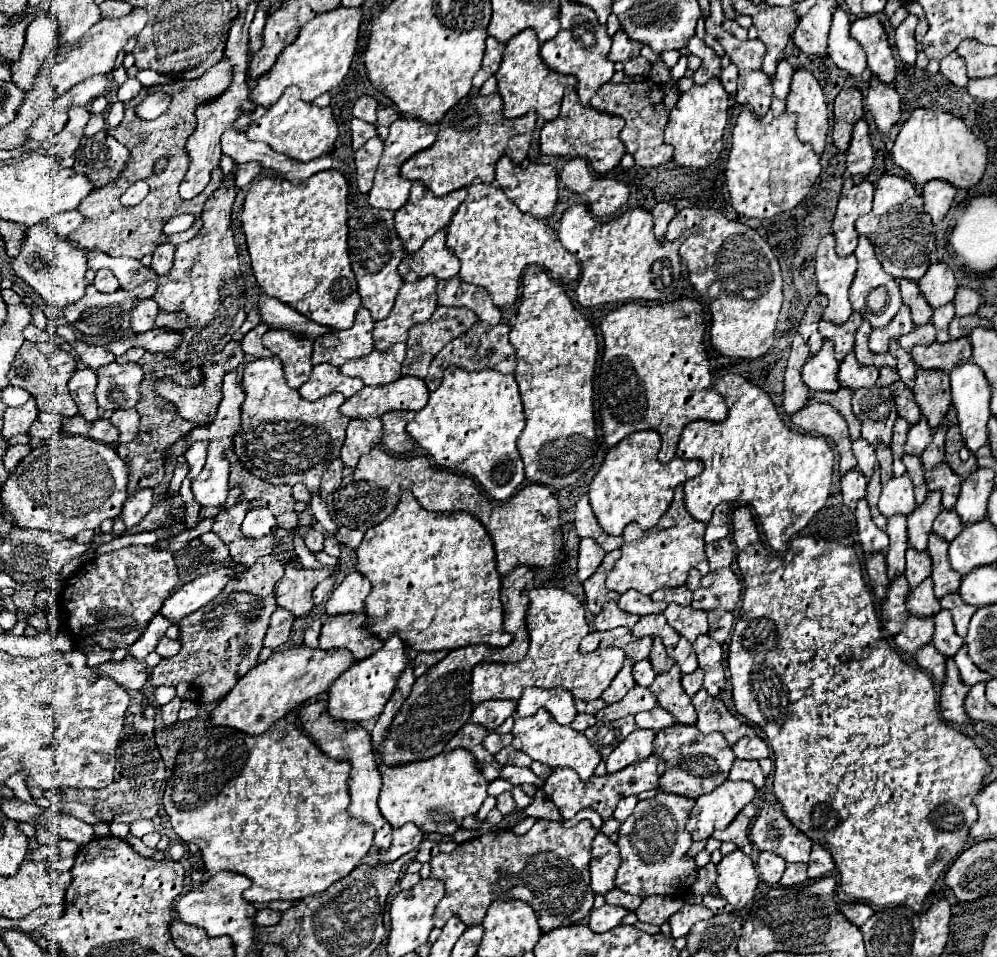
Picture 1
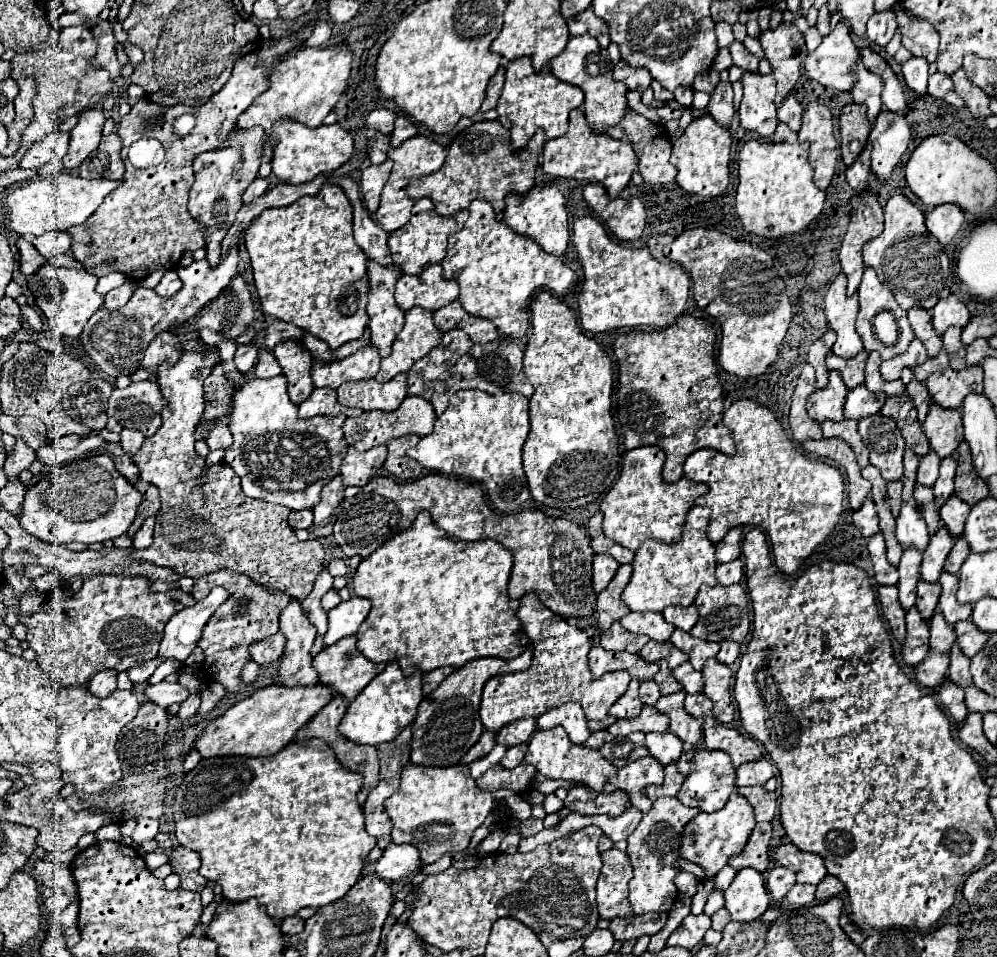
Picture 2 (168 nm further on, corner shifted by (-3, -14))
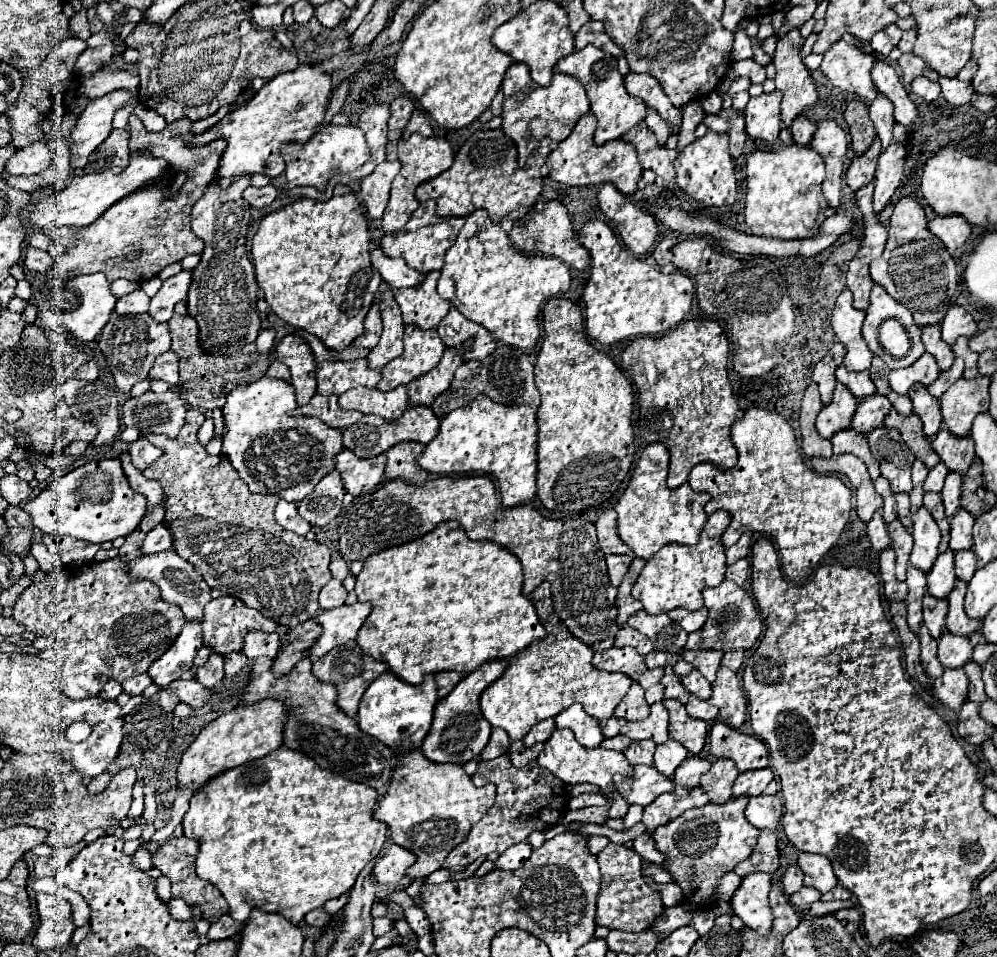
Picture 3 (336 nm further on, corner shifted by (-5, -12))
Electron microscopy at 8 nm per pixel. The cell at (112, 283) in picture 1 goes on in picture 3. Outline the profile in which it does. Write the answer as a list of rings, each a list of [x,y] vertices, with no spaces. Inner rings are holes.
[[[142,288],[118,298],[116,302],[116,312],[118,314],[142,314],[148,310],[150,298],[146,296],[146,292]]]

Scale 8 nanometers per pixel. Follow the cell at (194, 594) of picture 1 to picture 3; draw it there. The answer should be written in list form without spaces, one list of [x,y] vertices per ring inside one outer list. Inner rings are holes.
[[[188,620],[176,636],[174,644],[148,668],[148,674],[154,680],[154,684],[164,688],[166,684],[178,680],[186,670],[192,668],[192,660],[200,648],[202,624],[200,620]]]

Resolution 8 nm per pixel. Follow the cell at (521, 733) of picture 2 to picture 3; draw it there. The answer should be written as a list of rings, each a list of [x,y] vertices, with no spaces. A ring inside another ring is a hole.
[[[540,720],[534,728],[530,728],[530,732],[522,738],[522,742],[526,746],[534,746],[536,742],[544,742],[550,738],[552,730],[554,730],[554,720]]]

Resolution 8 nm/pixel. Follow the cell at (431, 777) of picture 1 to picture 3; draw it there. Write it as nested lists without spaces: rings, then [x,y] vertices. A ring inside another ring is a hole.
[[[416,748],[394,768],[390,786],[380,798],[374,818],[382,820],[390,828],[392,842],[414,852],[416,862],[408,868],[408,878],[428,876],[438,870],[450,850],[466,840],[470,828],[482,820],[482,816],[494,804],[496,786],[484,784],[482,788],[472,784],[472,778],[464,772],[462,764],[436,764],[424,758]]]

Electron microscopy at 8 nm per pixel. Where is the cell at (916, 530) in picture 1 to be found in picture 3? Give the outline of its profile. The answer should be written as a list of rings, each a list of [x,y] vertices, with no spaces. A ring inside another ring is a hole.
[[[948,548],[946,552],[938,554],[932,570],[928,576],[928,594],[936,598],[946,598],[950,594],[950,588],[954,588],[954,552]]]

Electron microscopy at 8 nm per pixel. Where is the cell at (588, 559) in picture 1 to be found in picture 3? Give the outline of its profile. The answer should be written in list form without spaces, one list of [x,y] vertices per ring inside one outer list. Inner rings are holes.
[[[614,554],[606,556],[606,564],[608,564],[608,576],[610,576],[610,584],[618,586],[618,584],[622,582],[622,578],[624,578],[624,574],[626,574],[626,570],[628,570],[630,562],[632,562],[632,558],[628,558],[628,556],[614,556]]]

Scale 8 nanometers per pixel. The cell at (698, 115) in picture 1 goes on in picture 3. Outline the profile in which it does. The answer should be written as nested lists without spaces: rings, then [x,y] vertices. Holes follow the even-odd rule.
[[[708,130],[702,138],[696,138],[684,150],[680,150],[674,160],[676,184],[694,200],[706,206],[730,206],[738,198],[736,178],[734,178],[734,162],[728,152],[728,136]]]

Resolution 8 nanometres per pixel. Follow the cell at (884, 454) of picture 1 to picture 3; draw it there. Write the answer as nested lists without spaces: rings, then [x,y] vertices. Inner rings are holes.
[[[900,492],[900,494],[896,494],[894,496],[896,498],[896,504],[898,504],[898,518],[900,518],[900,522],[906,526],[906,528],[910,528],[910,500],[908,500],[908,494],[906,492]]]

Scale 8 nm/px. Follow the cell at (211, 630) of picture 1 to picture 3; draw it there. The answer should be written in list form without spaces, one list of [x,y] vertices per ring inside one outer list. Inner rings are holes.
[[[218,596],[214,600],[210,600],[204,606],[204,644],[210,646],[212,650],[216,650],[218,654],[226,656],[230,652],[242,652],[242,644],[244,644],[244,636],[248,632],[276,632],[278,630],[278,622],[272,618],[262,616],[258,610],[248,608],[242,600],[234,598],[234,596]]]

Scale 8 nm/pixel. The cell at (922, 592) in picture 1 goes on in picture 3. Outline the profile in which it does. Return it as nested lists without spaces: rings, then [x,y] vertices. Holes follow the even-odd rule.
[[[948,630],[942,632],[938,638],[938,660],[944,668],[960,668],[964,666],[972,656],[972,644],[966,636],[952,634]]]

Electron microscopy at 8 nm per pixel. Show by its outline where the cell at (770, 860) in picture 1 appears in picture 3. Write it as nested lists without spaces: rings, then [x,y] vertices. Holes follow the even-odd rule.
[[[790,866],[784,870],[782,878],[780,878],[780,886],[782,886],[782,892],[786,896],[794,894],[798,888],[802,888],[802,870],[798,866]]]

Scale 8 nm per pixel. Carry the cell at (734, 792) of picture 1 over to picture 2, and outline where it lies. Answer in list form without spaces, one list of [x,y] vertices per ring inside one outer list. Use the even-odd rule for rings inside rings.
[[[734,792],[722,810],[712,812],[712,814],[700,812],[696,818],[692,818],[684,826],[680,858],[686,858],[686,860],[698,864],[700,868],[704,868],[704,876],[712,878],[712,876],[716,876],[716,872],[720,868],[724,868],[728,864],[730,856],[736,856],[744,850],[754,826],[756,826],[756,820],[752,814],[752,806],[748,806],[744,796]]]

